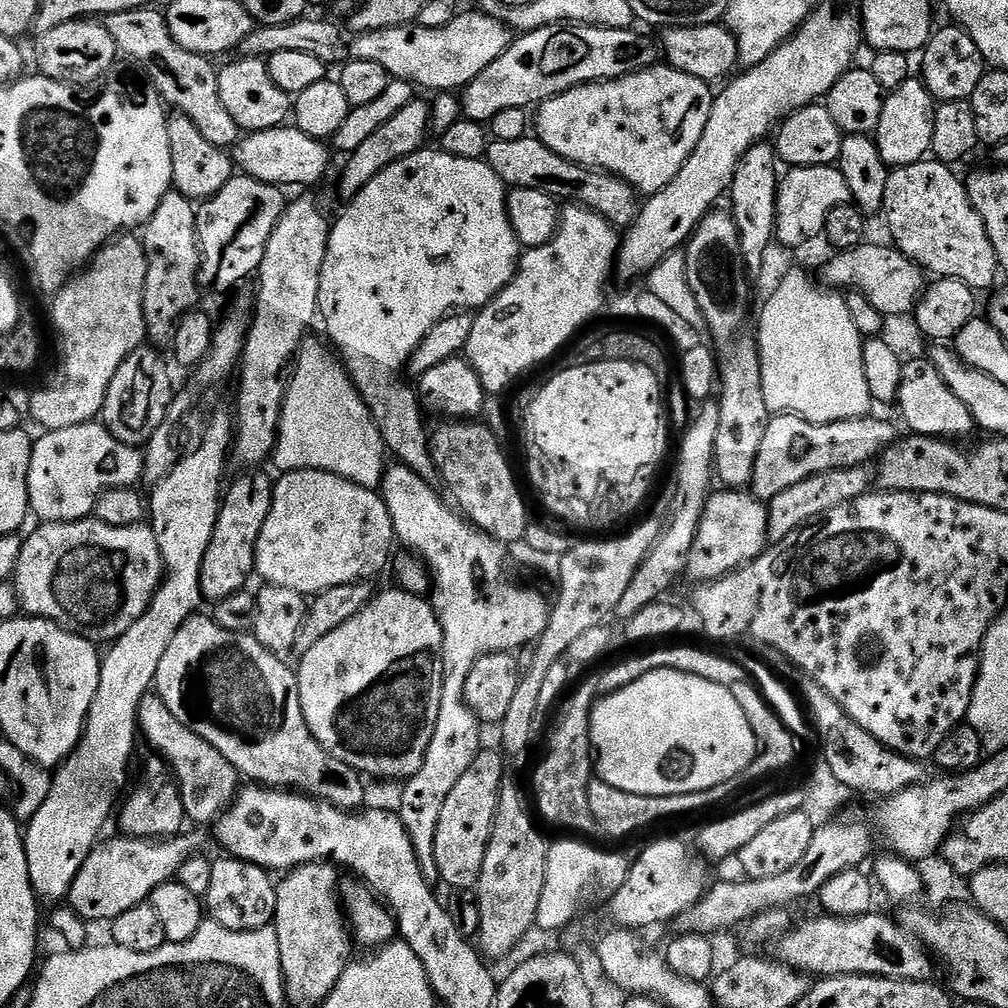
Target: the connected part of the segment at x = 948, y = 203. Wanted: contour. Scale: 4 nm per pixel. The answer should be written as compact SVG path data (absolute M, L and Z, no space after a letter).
M925 158L916 164L902 166L889 171L886 182L886 198L882 216L888 219L888 232L892 235L891 243L899 248L900 253L908 256L925 273L945 280L961 280L973 290L988 288L996 280L998 265L994 246L990 242L990 234L986 234L986 226L982 218L978 218L978 210L968 197L968 190L963 179L955 176L953 169L941 164L935 158Z

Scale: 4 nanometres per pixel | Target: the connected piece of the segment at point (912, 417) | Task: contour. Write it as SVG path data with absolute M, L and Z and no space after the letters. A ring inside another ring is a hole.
M931 359L908 360L902 370L902 386L896 395L896 404L900 408L900 416L908 427L909 433L917 436L938 436L953 442L959 436L968 436L974 432L970 410L954 395L954 390L942 382L942 374L932 365Z

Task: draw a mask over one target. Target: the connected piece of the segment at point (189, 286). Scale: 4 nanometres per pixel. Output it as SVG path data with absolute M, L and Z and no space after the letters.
M169 190L158 202L158 210L143 225L144 253L148 255L146 266L146 290L144 291L144 321L148 327L147 339L153 345L167 345L183 316L197 307L196 299L202 296L196 283L200 273L200 243L196 233L196 209L193 201L180 192Z

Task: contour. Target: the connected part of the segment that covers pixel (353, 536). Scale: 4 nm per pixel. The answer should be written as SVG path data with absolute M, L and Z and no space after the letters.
M299 468L297 472L286 472L275 481L272 489L272 505L270 514L266 514L266 526L262 526L262 534L258 534L258 546L256 547L256 572L264 579L264 582L274 586L282 586L286 590L294 590L305 598L315 598L321 592L334 590L334 586L346 586L347 584L359 584L371 581L371 576L376 576L393 559L392 544L396 540L396 531L390 518L390 510L386 510L383 495L371 488L363 488L346 478L342 478L333 472L323 472L317 468Z

